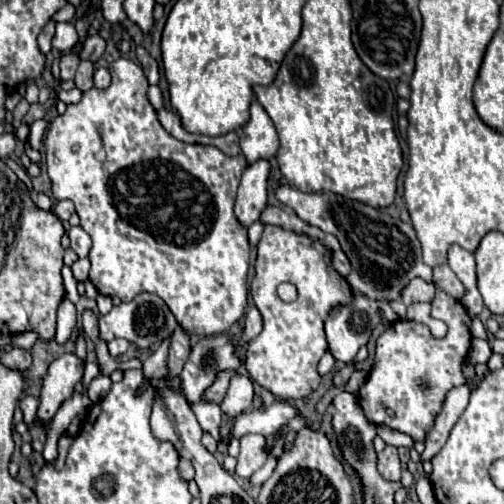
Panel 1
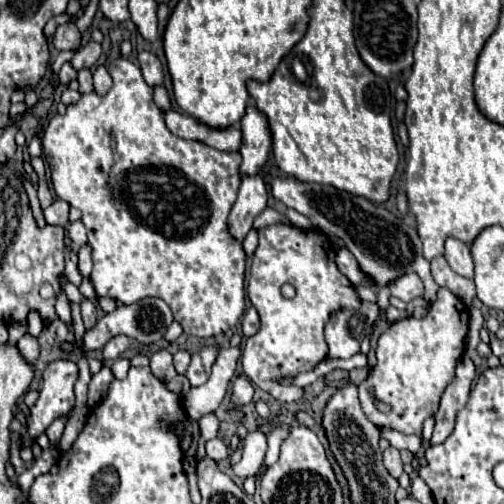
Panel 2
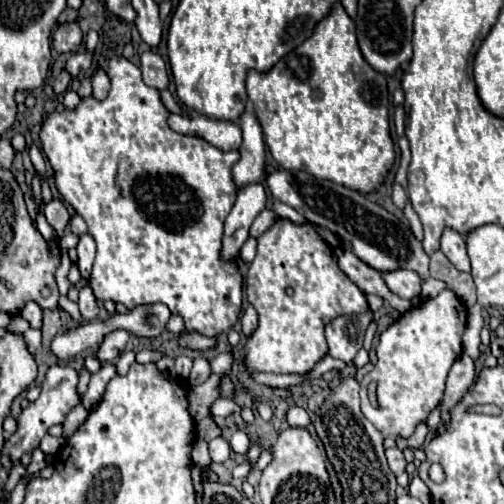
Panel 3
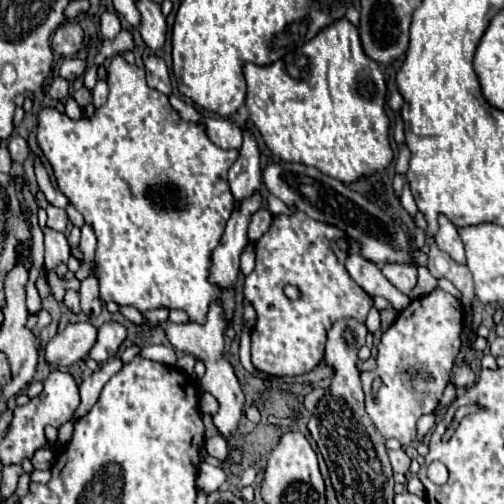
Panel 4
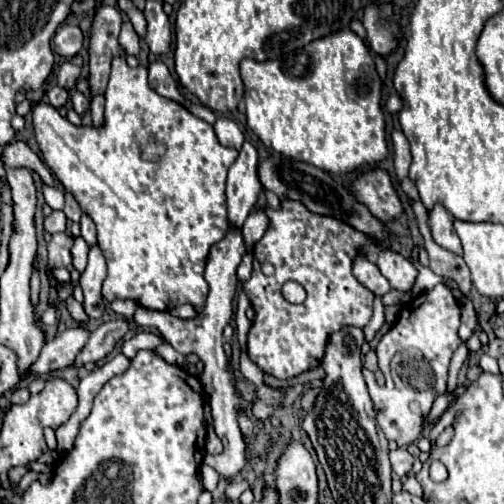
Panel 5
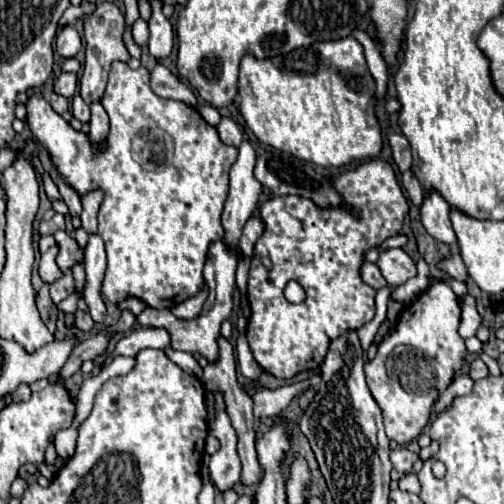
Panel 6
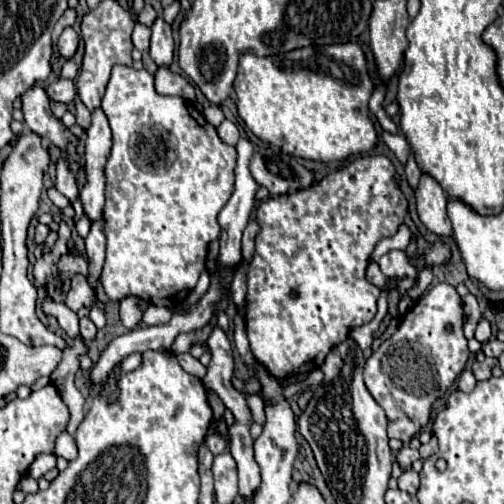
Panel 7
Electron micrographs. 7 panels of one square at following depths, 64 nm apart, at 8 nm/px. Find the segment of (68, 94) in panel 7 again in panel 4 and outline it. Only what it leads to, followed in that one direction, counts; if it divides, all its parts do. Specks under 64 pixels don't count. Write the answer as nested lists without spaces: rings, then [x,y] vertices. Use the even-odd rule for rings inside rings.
[[[66,58],[60,66],[60,78],[68,80],[72,84],[76,78],[80,78],[84,74],[84,70],[86,70],[86,62],[82,62],[78,58]]]

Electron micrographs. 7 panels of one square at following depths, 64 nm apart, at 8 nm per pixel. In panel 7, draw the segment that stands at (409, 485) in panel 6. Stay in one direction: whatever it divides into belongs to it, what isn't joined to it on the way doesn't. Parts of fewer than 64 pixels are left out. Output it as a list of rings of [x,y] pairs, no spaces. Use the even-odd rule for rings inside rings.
[[[412,468],[404,470],[404,472],[402,472],[402,476],[398,478],[398,488],[414,496],[414,494],[416,494],[416,490],[418,490],[418,472],[414,472]]]

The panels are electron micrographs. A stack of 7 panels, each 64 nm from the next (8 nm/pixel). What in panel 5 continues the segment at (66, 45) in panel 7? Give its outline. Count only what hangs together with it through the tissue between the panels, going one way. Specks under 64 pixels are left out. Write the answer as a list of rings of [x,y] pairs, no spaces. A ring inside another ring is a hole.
[[[62,24],[54,36],[54,50],[64,56],[72,58],[82,50],[82,32],[78,26]]]

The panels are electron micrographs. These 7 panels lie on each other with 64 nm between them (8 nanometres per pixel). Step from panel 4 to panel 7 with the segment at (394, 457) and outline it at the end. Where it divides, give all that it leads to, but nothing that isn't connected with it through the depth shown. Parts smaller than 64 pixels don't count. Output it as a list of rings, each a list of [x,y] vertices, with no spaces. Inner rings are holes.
[[[404,446],[398,454],[396,454],[396,460],[400,462],[400,466],[402,468],[408,468],[414,460],[418,460],[420,458],[420,452],[418,450],[414,450],[414,448],[410,448],[410,446]]]

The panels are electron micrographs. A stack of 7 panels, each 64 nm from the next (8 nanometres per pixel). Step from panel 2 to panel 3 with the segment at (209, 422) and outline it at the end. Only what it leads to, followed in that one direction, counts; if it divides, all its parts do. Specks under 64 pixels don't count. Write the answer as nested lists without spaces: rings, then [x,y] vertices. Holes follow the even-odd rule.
[[[197,438],[193,444],[192,460],[195,466],[207,467],[212,460],[209,455],[208,443],[201,438]]]

